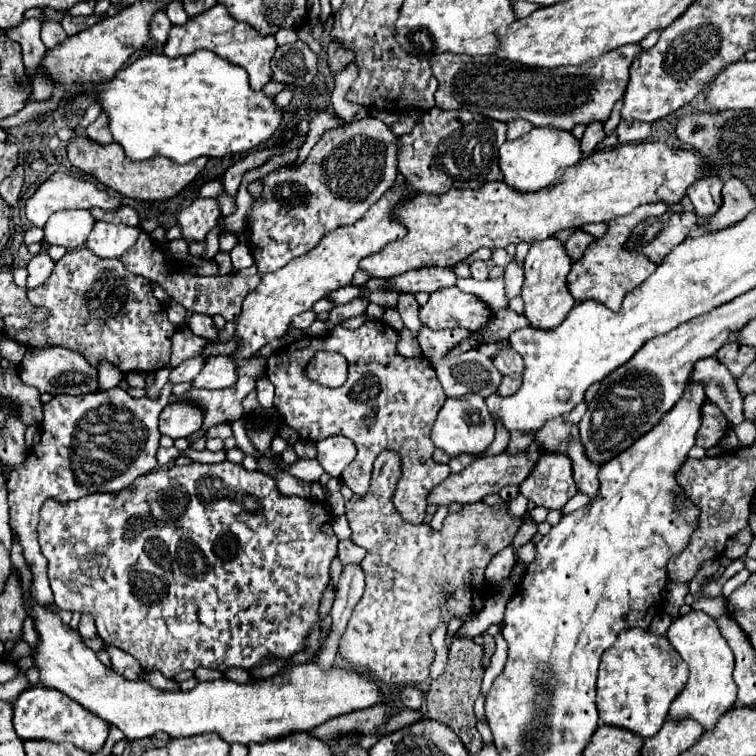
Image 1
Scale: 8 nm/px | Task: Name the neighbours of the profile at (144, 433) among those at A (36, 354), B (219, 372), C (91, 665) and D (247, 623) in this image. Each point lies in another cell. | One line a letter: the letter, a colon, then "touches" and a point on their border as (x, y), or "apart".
A: touches (75, 395)
B: apart
C: touches (38, 602)
D: touches (37, 531)

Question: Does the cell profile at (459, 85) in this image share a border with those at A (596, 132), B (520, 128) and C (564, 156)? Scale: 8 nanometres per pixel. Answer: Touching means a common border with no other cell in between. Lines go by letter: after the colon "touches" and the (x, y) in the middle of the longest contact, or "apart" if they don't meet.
A: touches (595, 121)
B: touches (522, 118)
C: touches (552, 127)

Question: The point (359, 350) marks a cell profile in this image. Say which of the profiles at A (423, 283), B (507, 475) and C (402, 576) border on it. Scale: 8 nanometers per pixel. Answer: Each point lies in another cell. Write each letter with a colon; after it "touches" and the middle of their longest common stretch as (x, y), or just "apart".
A: apart
B: touches (435, 486)
C: touches (394, 488)

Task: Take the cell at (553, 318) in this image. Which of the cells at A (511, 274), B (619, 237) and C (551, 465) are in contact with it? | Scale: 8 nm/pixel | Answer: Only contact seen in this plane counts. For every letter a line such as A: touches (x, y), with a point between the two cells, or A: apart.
A: touches (523, 278)
B: touches (566, 284)
C: apart

